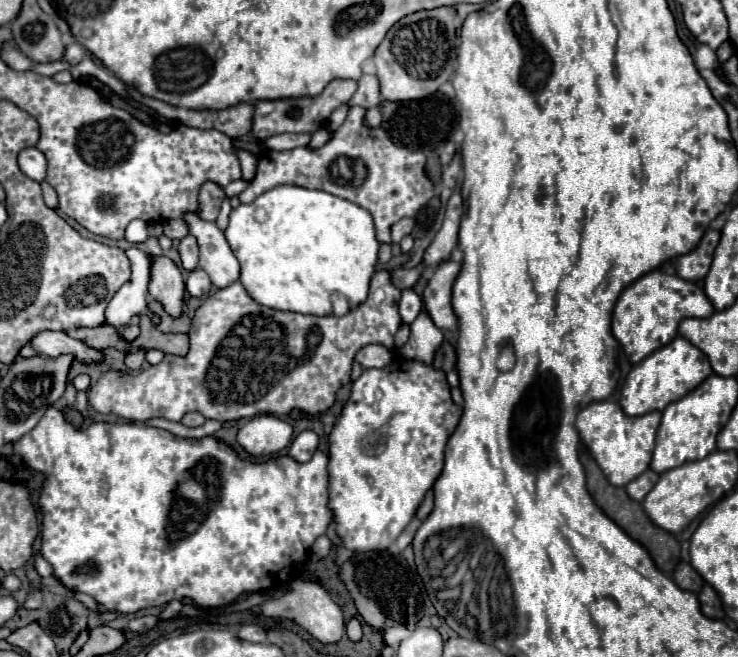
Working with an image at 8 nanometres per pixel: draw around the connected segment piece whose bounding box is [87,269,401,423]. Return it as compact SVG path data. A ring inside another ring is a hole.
M375 271L369 285L367 299L351 309L347 315L335 317L317 317L317 315L301 315L291 311L277 311L253 301L243 285L237 281L225 289L209 295L197 313L191 319L191 349L185 357L165 355L159 365L151 365L149 369L131 373L131 371L107 371L99 377L99 381L87 391L89 405L103 415L117 415L125 421L149 421L153 417L163 417L169 421L181 421L185 413L199 411L205 419L217 421L237 421L243 417L255 415L287 415L293 409L301 409L305 413L325 413L333 401L335 393L341 385L349 383L351 365L355 353L369 345L381 343L387 349L393 347L393 335L401 325L401 317L397 311L401 291L391 283L391 271Z

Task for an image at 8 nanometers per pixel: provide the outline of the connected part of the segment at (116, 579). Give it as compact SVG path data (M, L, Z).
M49 407L43 415L43 427L31 429L19 441L13 443L13 453L19 455L31 469L43 473L45 481L39 495L39 507L43 513L43 529L41 529L41 553L45 561L53 567L53 577L67 589L91 595L99 605L117 613L137 613L139 609L163 605L171 599L189 597L199 607L221 607L237 599L241 593L259 591L281 585L281 581L289 581L297 575L309 555L311 545L319 535L327 531L331 521L331 511L327 507L327 455L321 451L313 453L313 459L307 463L297 463L289 455L271 459L265 463L249 463L239 461L239 457L219 439L203 437L203 439L185 439L177 437L165 429L147 427L145 423L103 423L93 421L91 427L79 429L73 427L61 411Z

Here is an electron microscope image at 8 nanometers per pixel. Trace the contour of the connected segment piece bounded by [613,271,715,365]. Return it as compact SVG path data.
M651 271L629 285L619 297L613 311L613 335L623 345L625 355L635 365L643 361L647 355L671 343L677 337L677 327L685 317L711 317L715 313L711 301L703 293L703 289L685 281L677 275L667 275L661 271Z

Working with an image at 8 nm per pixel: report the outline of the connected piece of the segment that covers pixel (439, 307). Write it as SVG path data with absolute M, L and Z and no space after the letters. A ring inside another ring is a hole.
M443 261L435 269L433 277L429 279L429 283L423 291L425 309L439 329L455 329L457 327L457 317L451 307L451 287L455 283L459 269L461 269L461 263Z

